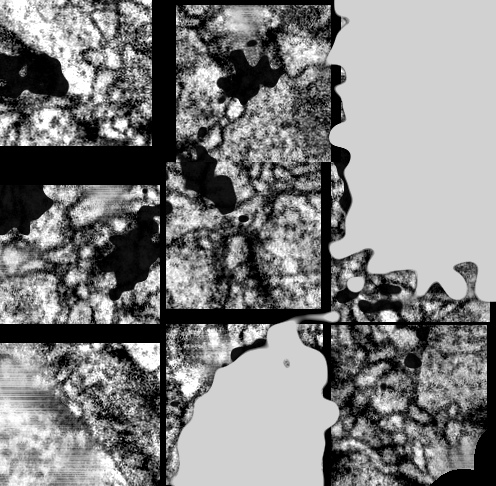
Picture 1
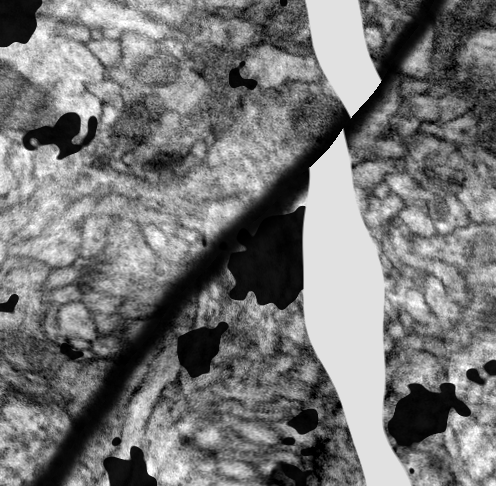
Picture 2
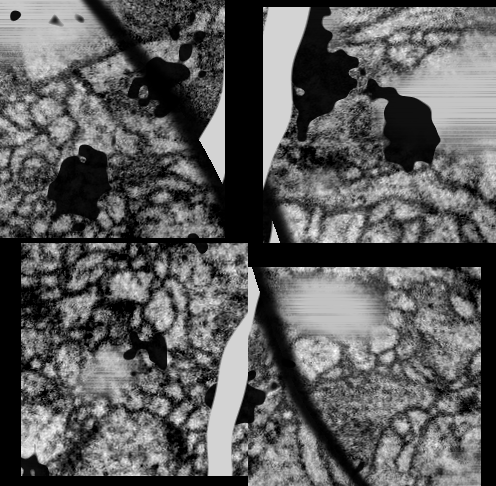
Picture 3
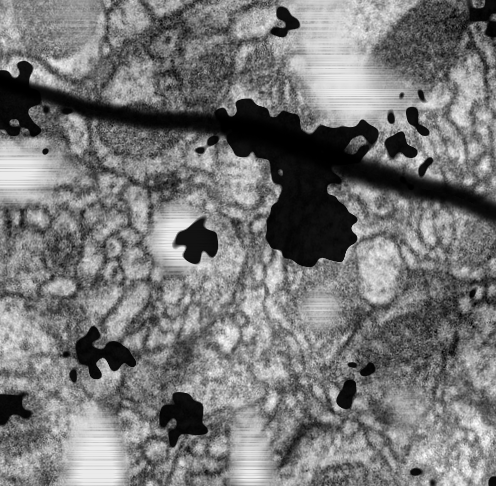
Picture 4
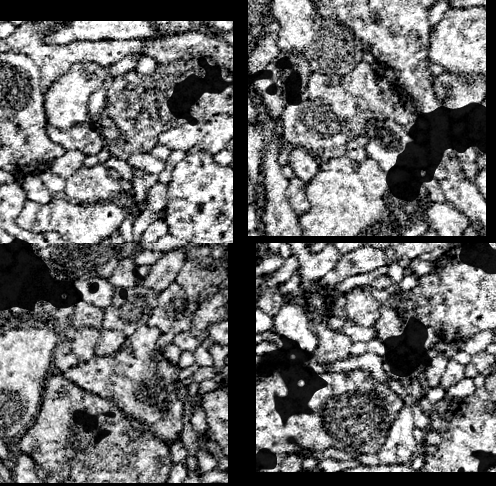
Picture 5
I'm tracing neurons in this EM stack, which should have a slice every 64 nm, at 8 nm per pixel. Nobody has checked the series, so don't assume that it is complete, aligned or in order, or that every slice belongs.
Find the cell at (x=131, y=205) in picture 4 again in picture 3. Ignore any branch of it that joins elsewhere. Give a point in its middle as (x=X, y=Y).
(x=115, y=203)

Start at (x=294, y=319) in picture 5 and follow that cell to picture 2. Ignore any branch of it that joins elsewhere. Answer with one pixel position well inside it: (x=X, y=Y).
(x=402, y=297)

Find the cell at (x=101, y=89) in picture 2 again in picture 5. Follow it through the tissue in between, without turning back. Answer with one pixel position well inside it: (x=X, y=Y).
(x=357, y=151)

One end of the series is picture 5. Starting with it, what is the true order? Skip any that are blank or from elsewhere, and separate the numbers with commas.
5, 3, 2, 1, 4

